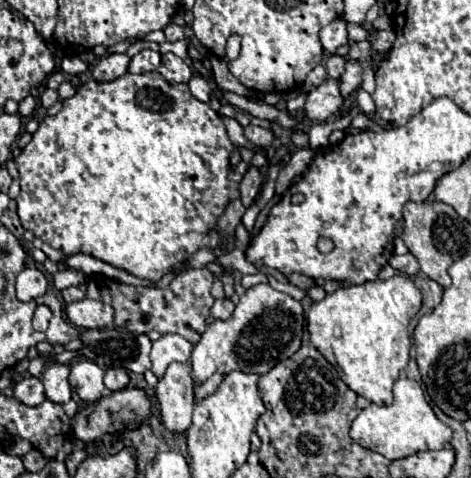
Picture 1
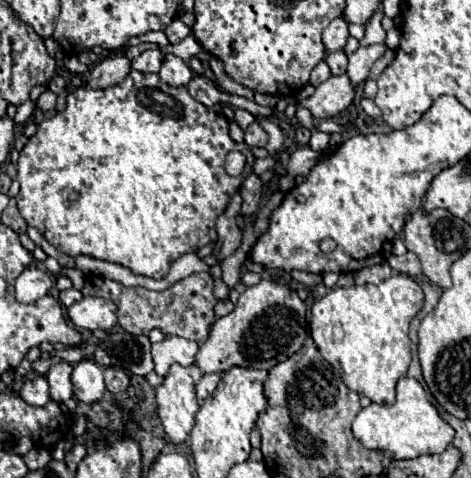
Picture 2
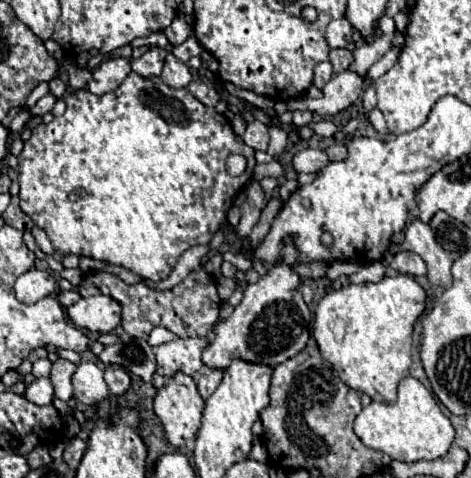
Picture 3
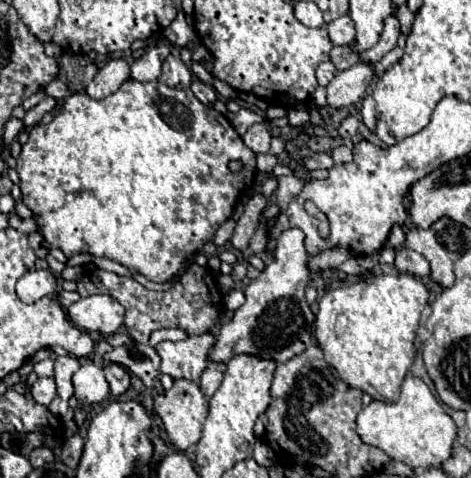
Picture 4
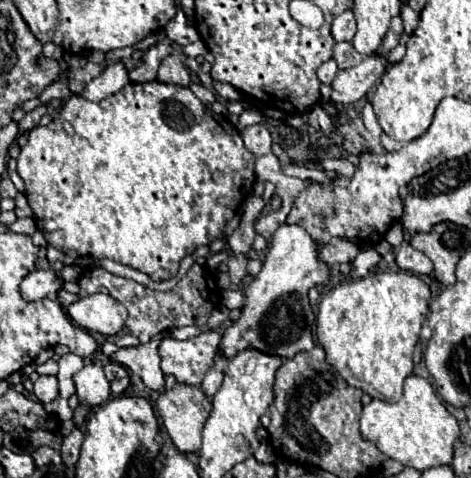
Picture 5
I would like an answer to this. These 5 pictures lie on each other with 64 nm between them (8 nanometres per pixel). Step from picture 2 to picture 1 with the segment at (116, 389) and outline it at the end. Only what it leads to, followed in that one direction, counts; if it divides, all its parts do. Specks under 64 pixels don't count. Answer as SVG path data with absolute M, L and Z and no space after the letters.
M110 368L106 370L106 376L104 376L104 384L110 392L118 392L118 390L124 390L130 382L130 376L128 372L124 372L124 368Z

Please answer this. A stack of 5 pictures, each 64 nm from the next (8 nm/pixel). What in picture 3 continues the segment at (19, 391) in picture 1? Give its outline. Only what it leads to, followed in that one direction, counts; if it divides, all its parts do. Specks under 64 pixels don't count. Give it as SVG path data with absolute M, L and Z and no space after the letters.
M36 378L28 388L26 388L26 394L24 394L28 400L32 400L34 404L38 406L44 406L44 404L52 404L52 398L54 398L54 386L52 386L52 380L50 378Z

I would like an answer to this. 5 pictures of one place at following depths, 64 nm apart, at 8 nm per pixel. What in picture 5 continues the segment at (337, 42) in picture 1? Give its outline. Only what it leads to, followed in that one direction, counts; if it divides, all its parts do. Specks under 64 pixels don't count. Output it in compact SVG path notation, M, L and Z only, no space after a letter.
M352 10L342 12L332 22L332 36L336 42L350 42L356 34L356 18Z

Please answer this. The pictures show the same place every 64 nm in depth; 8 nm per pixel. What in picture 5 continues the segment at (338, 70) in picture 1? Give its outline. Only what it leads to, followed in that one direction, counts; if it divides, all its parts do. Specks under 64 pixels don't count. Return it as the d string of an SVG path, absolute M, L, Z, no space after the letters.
M338 42L334 46L334 56L332 58L338 62L340 70L352 68L352 66L356 66L356 64L362 62L362 54L356 52L356 48L352 46L352 42Z

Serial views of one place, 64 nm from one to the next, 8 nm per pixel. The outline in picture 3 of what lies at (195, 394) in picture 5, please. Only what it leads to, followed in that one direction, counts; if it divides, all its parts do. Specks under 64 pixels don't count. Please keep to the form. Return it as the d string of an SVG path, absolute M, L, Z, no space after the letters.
M178 372L170 384L160 388L154 398L154 412L160 418L168 442L182 448L188 440L198 436L204 414L204 398L190 376Z

